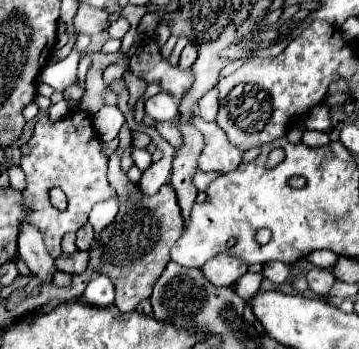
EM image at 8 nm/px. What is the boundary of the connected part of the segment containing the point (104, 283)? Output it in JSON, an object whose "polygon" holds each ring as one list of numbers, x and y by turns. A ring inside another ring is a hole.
{"polygon":[[103,275,93,277,91,283,85,289,83,299,87,303,95,303,95,305,111,305,113,299,115,299,115,291,113,291,111,281,107,277,103,277]]}

